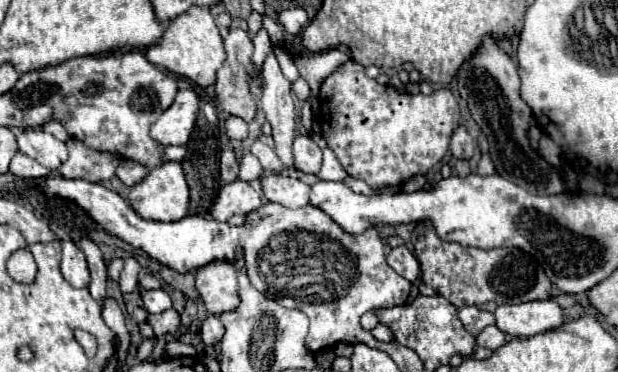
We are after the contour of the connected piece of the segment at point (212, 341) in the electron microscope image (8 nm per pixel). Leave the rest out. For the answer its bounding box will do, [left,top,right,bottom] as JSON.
[200,315,224,345]

